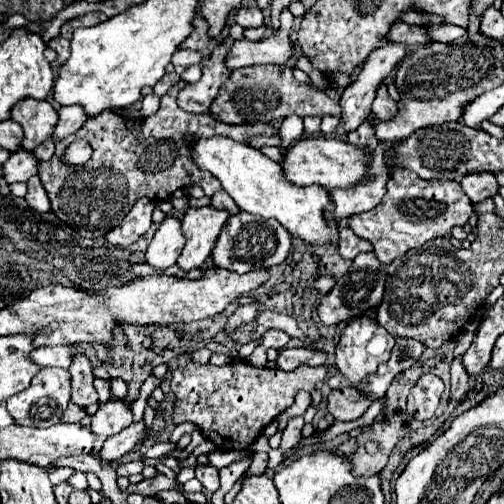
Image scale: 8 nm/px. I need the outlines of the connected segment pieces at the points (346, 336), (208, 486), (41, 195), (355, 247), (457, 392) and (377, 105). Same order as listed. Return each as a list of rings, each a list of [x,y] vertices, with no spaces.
[[[358,317],[356,321],[348,321],[348,325],[340,331],[340,341],[336,345],[336,367],[356,387],[360,381],[366,379],[368,373],[376,373],[380,363],[388,361],[392,347],[394,337],[386,329],[382,329],[370,317]]]
[[[214,465],[198,467],[198,469],[196,469],[196,479],[198,479],[198,481],[204,485],[204,489],[210,491],[210,493],[214,493],[214,491],[220,487],[220,483],[218,483],[218,469],[216,469]]]
[[[38,175],[30,177],[26,185],[28,185],[28,193],[24,199],[28,201],[30,209],[34,209],[38,213],[48,213],[50,211],[50,199],[48,199],[42,183],[40,183],[40,177]]]
[[[344,227],[338,229],[338,255],[344,259],[354,259],[358,253],[362,251],[370,251],[372,245],[368,245],[368,241],[360,241],[360,237],[356,237],[352,233],[352,229]]]
[[[454,357],[450,363],[450,375],[452,375],[452,389],[450,397],[456,401],[462,401],[470,389],[470,375],[464,371],[462,357]]]
[[[384,83],[376,91],[376,99],[372,103],[372,115],[378,119],[388,119],[396,115],[396,101],[388,95],[388,89]]]

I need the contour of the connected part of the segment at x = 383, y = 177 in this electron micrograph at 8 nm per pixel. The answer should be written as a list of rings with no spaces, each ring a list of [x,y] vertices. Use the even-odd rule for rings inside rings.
[[[379,143],[374,149],[373,160],[368,169],[368,177],[350,189],[332,189],[330,199],[334,203],[332,211],[326,211],[324,217],[328,221],[340,221],[344,217],[352,217],[356,213],[364,213],[374,209],[382,197],[389,178],[384,162],[384,144]]]

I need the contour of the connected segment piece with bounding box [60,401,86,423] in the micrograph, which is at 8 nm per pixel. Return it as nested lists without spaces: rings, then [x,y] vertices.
[[[70,401],[68,403],[68,409],[64,411],[64,415],[62,415],[60,421],[64,421],[64,423],[76,423],[76,421],[82,421],[84,415],[86,415],[86,411],[80,409],[78,405],[72,405],[72,401]]]

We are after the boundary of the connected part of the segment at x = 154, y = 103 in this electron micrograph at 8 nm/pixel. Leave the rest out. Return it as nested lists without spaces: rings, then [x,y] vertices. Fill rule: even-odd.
[[[150,93],[142,99],[142,109],[140,109],[140,115],[142,117],[150,117],[158,111],[158,105],[160,105],[160,97],[156,93]]]

